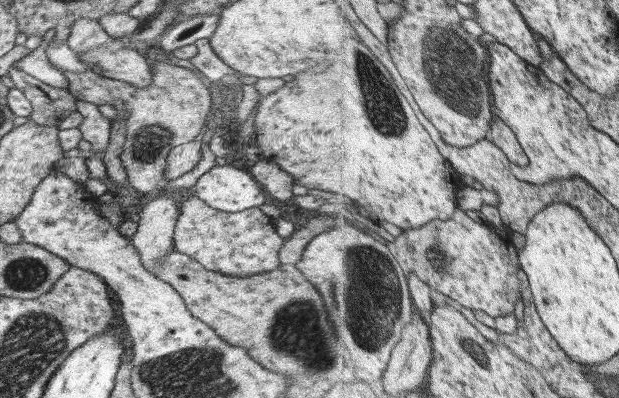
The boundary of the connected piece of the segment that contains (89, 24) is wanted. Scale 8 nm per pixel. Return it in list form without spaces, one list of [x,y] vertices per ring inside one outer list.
[[[90,18],[76,20],[69,28],[69,32],[65,41],[74,53],[95,50],[109,37],[98,21]]]

